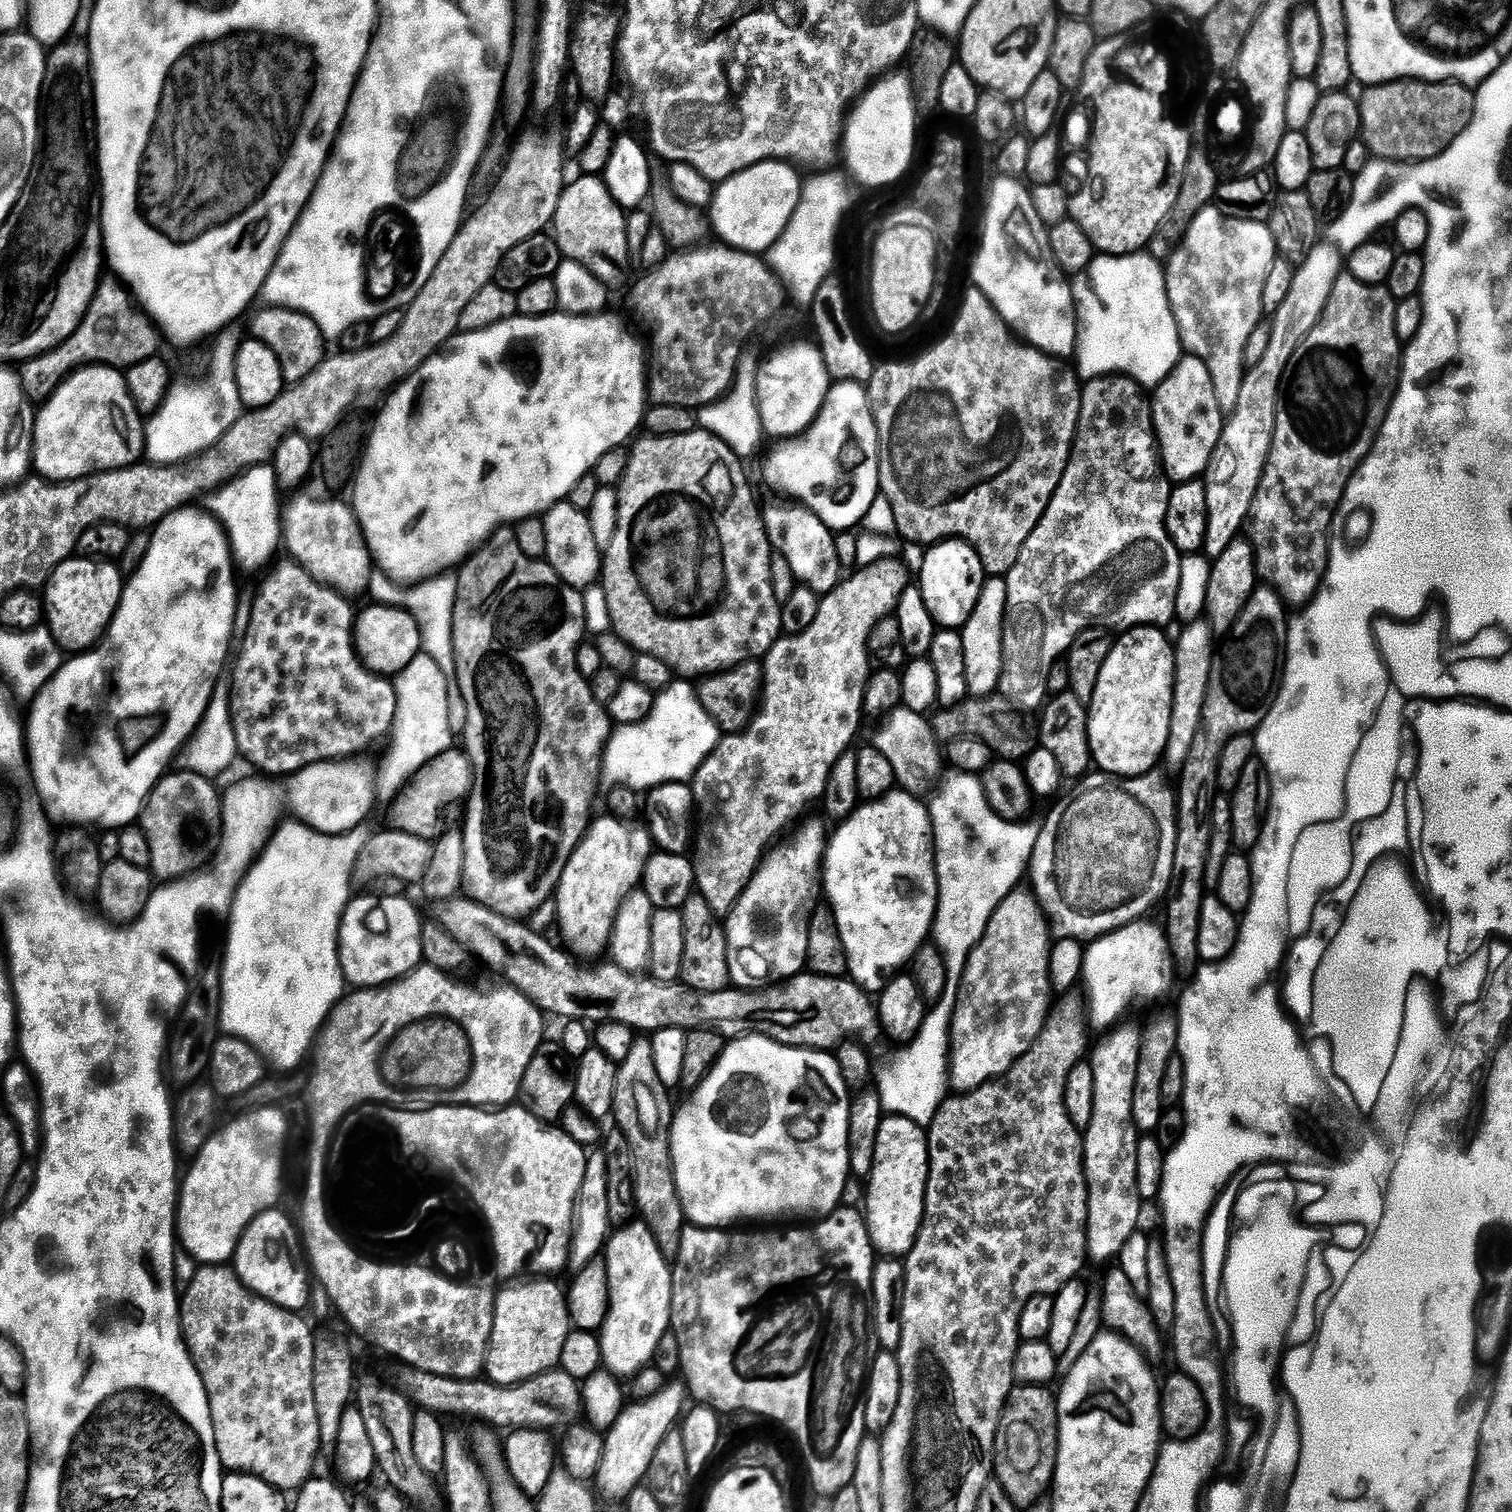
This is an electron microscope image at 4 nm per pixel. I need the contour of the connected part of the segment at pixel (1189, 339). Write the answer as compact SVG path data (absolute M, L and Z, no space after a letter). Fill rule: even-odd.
M1215 206L1206 207L1194 218L1170 259L1172 261L1166 264L1168 297L1180 331L1181 345L1191 355L1207 360L1208 368L1214 374L1232 372L1236 367L1241 367L1244 364L1246 341L1250 339L1254 326L1265 319L1263 290L1271 267L1278 259L1269 225L1258 220L1235 220L1225 216Z

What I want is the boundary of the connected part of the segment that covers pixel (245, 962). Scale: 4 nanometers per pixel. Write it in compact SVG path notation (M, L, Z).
M281 823L272 833L272 839L232 897L228 949L220 970L219 1031L247 1042L280 1072L292 1072L303 1060L305 1063L320 1029L345 995L346 981L340 965L340 919L354 892L352 871L358 854L362 854L362 846L366 846L370 835L364 826L340 836L328 836L308 824L291 823Z

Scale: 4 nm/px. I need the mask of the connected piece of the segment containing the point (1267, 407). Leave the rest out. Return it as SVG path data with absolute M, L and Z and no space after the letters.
M1319 242L1313 246L1306 260L1295 269L1293 285L1290 286L1286 300L1271 317L1270 347L1258 363L1247 369L1240 389L1239 384L1235 389L1236 409L1225 419L1220 441L1210 458L1208 471L1202 477L1208 511L1202 552L1208 558L1220 556L1226 546L1238 539L1245 527L1254 494L1260 489L1260 479L1264 477L1264 467L1268 465L1284 371L1294 350L1298 350L1306 334L1310 334L1310 330L1314 330L1322 318L1326 302L1330 302L1330 290L1334 290L1334 282L1342 275L1345 264L1345 257L1335 243Z

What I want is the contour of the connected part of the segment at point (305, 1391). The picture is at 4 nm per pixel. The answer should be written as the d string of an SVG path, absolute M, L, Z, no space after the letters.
M206 1264L195 1269L188 1289L183 1289L178 1300L178 1328L184 1337L186 1351L192 1355L192 1366L198 1370L200 1384L206 1386L208 1395L208 1414L214 1426L214 1442L216 1443L216 1459L229 1473L246 1472L249 1476L257 1476L279 1488L285 1494L295 1493L313 1479L312 1467L316 1464L316 1455L321 1455L320 1430L318 1413L314 1404L314 1358L317 1337L312 1336L312 1328L303 1319L301 1313L291 1312L271 1304L266 1298L255 1296L231 1267L223 1264Z

